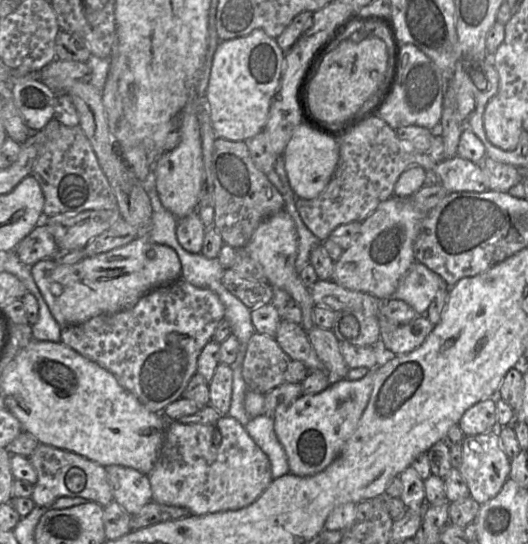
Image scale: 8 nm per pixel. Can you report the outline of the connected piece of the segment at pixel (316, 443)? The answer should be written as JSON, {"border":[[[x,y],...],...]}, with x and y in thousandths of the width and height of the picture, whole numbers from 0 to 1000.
{"border":[[[708,676],[676,699],[657,695],[627,704],[598,724],[572,724],[542,750],[517,761],[523,801],[536,820],[551,869],[585,875],[614,864],[640,836],[676,787],[697,743],[708,700]]]}

